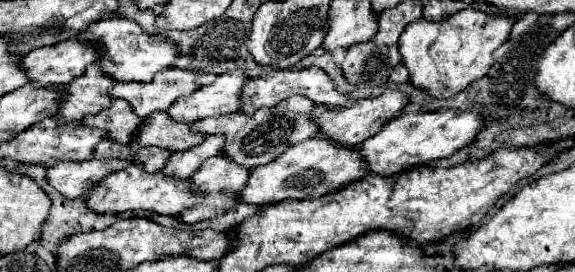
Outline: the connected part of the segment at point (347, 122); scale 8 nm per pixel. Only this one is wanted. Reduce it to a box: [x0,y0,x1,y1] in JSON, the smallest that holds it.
[314,90,408,146]

